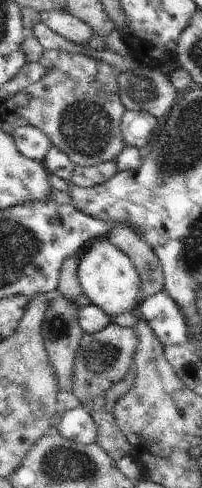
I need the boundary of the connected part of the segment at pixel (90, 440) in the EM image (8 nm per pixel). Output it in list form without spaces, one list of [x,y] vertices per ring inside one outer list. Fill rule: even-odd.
[[[83,406],[67,410],[56,431],[67,440],[75,440],[87,446],[95,444],[97,440],[97,424],[89,414],[89,410],[85,410]]]

